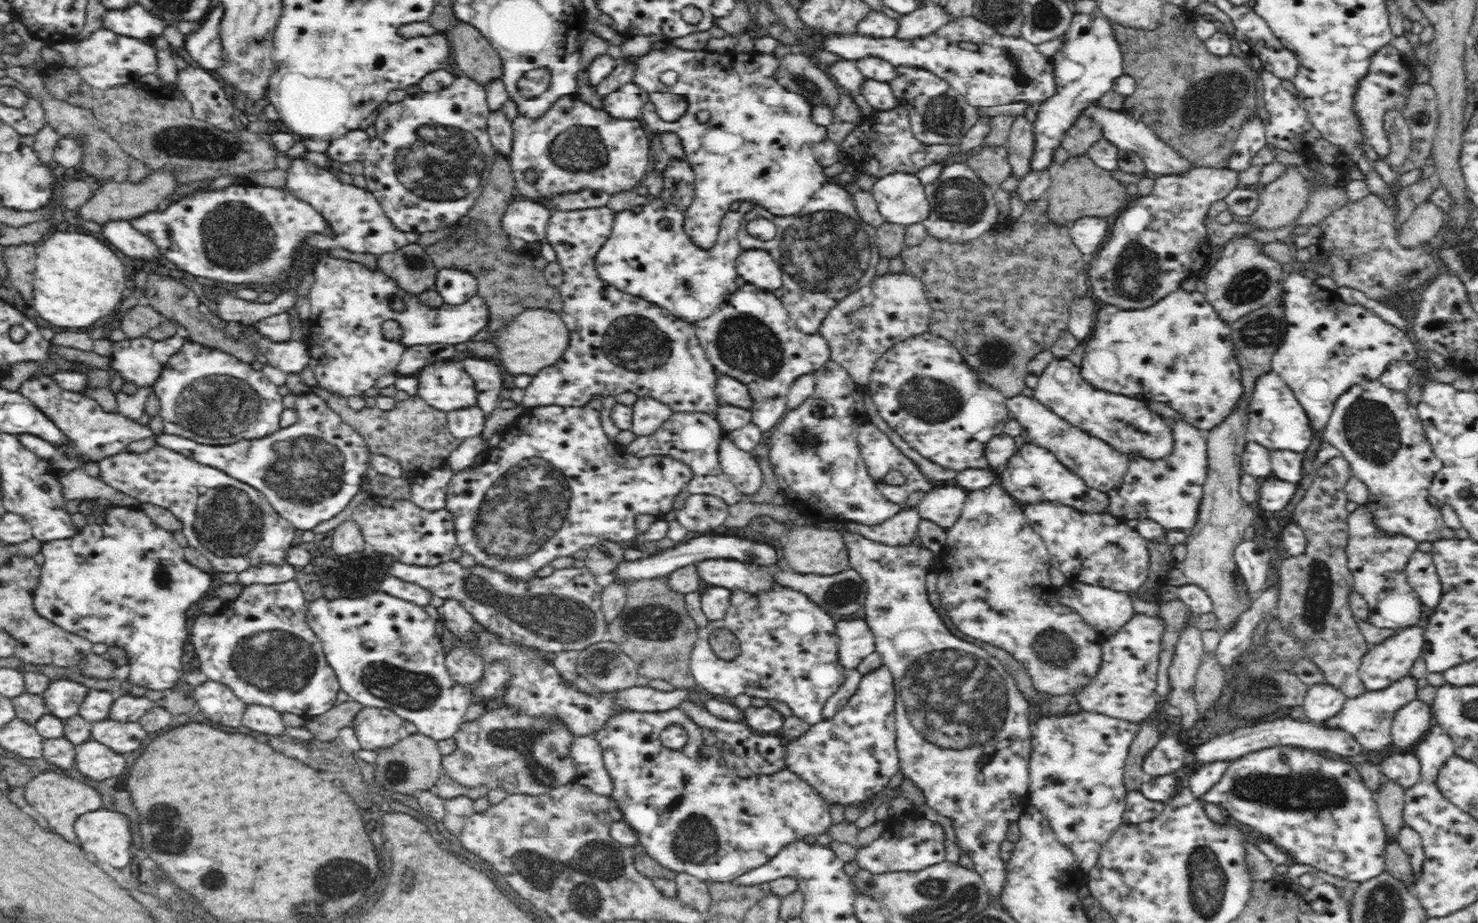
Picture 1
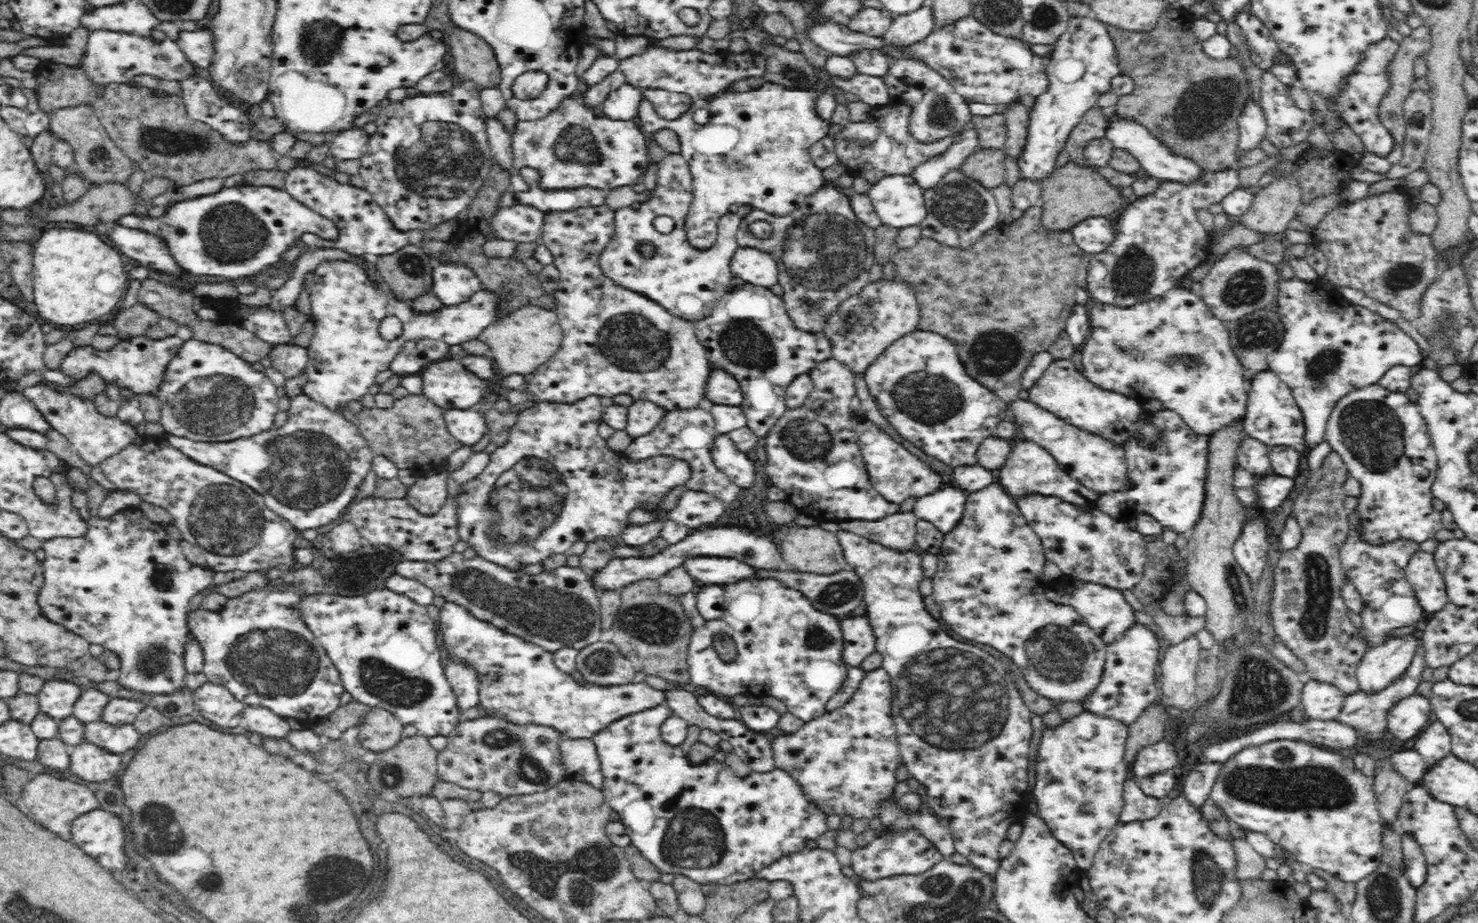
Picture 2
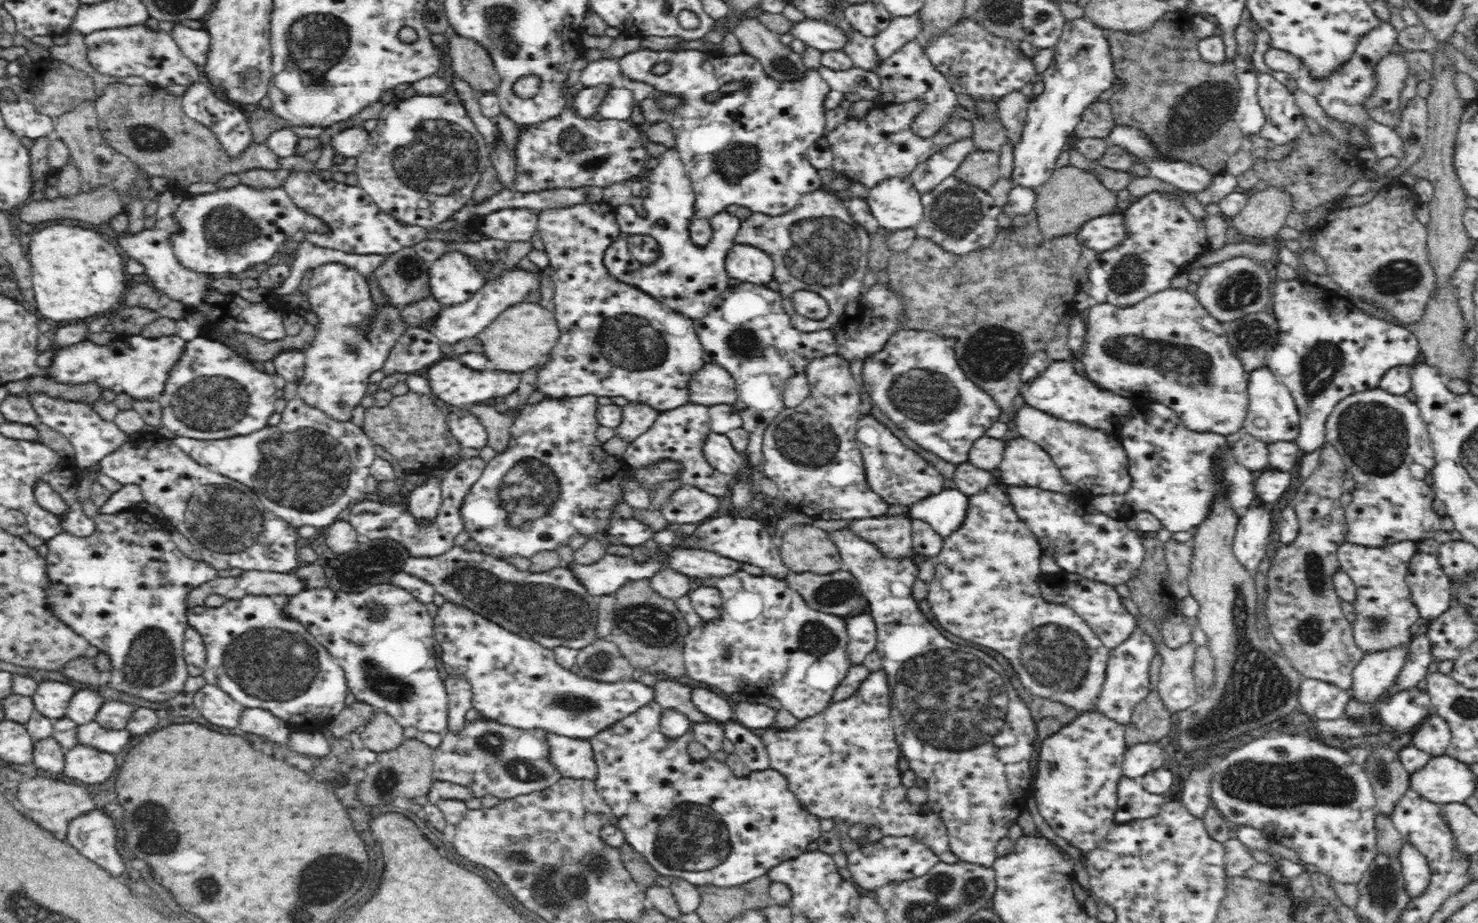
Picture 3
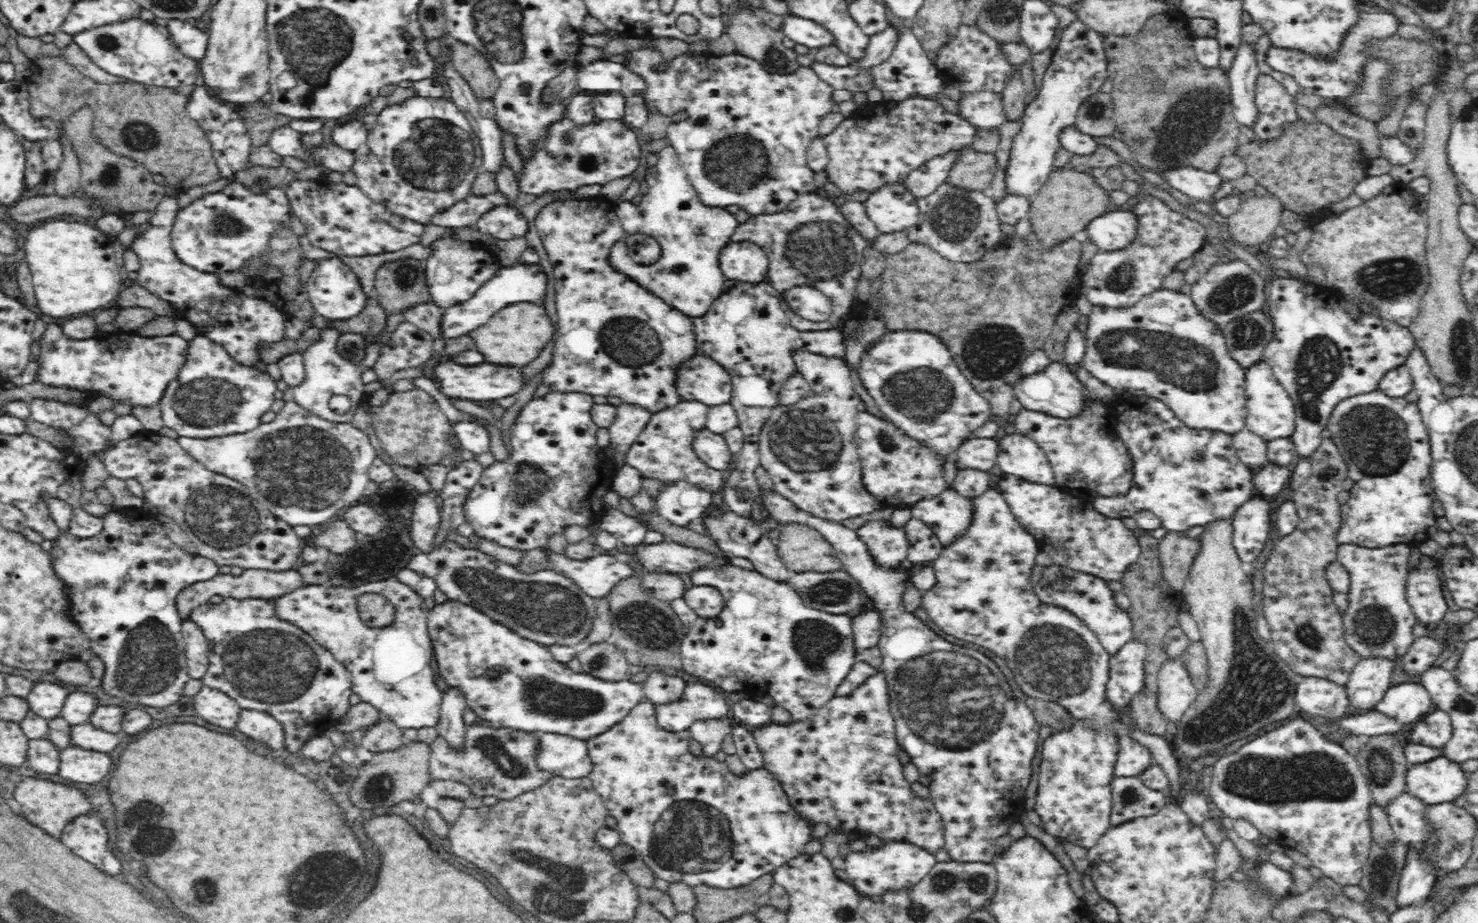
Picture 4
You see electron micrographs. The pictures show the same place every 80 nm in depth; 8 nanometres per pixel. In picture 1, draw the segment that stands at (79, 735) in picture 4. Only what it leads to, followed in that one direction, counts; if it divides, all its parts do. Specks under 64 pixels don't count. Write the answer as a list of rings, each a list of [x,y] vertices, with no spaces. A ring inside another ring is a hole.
[[[110,718],[92,724],[92,739],[106,744],[116,752],[134,752],[150,734],[139,721],[119,721]]]

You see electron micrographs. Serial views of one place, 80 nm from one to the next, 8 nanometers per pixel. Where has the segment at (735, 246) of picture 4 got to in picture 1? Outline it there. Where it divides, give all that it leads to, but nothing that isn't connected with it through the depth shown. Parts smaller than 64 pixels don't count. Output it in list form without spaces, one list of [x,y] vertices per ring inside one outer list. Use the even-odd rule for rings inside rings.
[[[743,250],[736,270],[750,285],[763,290],[783,288],[783,270],[778,261],[765,250]]]

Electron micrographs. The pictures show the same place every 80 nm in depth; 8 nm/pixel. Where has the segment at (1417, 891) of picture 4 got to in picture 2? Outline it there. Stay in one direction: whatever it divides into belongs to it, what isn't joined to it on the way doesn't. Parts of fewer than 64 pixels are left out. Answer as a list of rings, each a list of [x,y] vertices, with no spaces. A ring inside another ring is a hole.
[[[1401,831],[1401,843],[1404,853],[1404,875],[1410,884],[1416,888],[1425,881],[1427,864],[1420,843],[1408,831]]]

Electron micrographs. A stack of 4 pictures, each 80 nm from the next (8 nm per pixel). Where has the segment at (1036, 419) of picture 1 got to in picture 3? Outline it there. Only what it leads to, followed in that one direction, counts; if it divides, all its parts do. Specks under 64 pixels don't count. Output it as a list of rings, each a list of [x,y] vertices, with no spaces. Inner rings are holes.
[[[1026,403],[1013,416],[1016,416],[1018,434],[1039,444],[1060,467],[1062,476],[1082,487],[1085,493],[1115,497],[1130,490],[1132,479],[1127,454],[1124,454],[1122,441],[1117,436],[1055,418]]]

